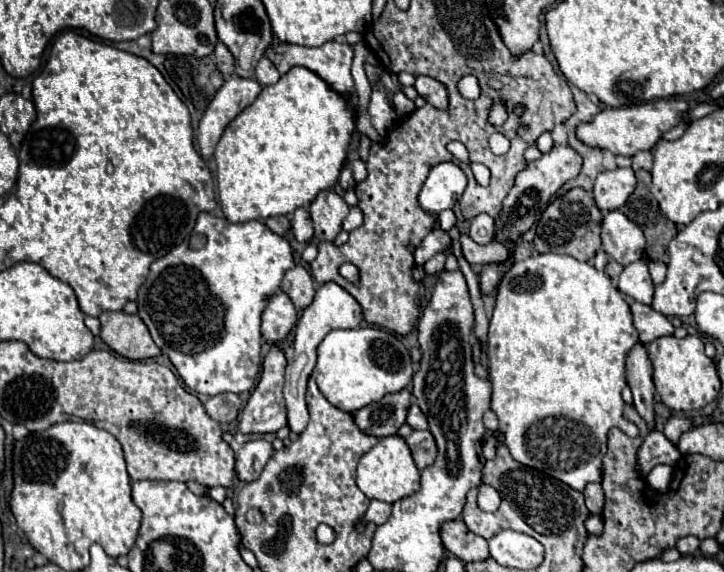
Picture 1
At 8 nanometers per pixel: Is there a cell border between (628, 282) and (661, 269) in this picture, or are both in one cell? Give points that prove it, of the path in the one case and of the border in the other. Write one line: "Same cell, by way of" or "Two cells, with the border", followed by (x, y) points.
Two cells, with the border (648, 261), (649, 274), (651, 275), (651, 280), (653, 281), (654, 287)

